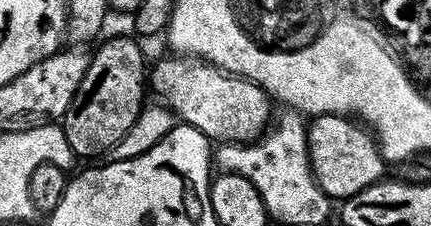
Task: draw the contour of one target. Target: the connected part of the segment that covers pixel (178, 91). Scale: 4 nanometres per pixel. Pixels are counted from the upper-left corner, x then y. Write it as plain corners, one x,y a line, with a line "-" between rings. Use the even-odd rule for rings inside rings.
169,56
162,58
158,63
153,63
148,74
148,86
155,94
157,101
165,109
171,111
175,119
181,120
187,126
195,126
204,132
207,138
217,140
222,144
245,144
253,142
267,129
270,118
271,97
257,82
247,78
238,77
218,69
217,66
201,61
191,56

